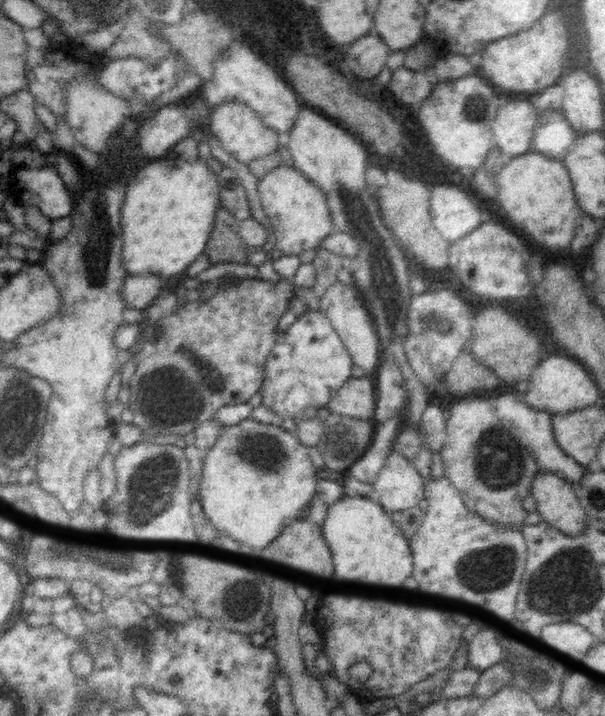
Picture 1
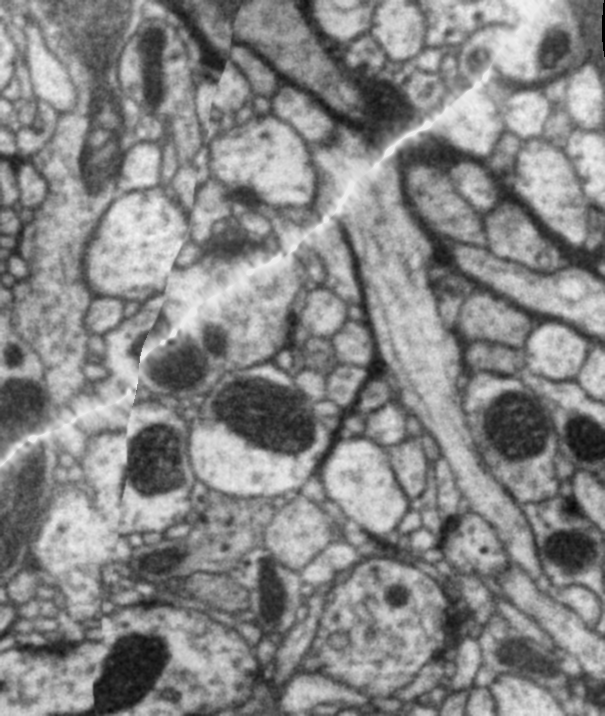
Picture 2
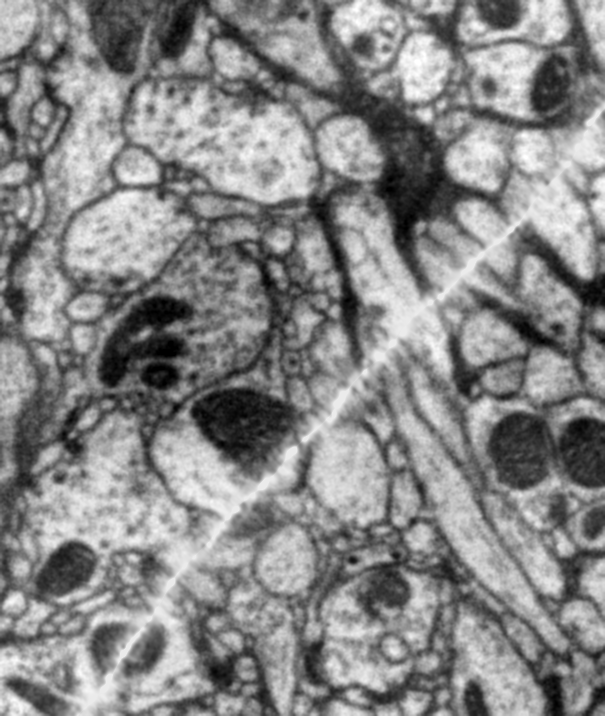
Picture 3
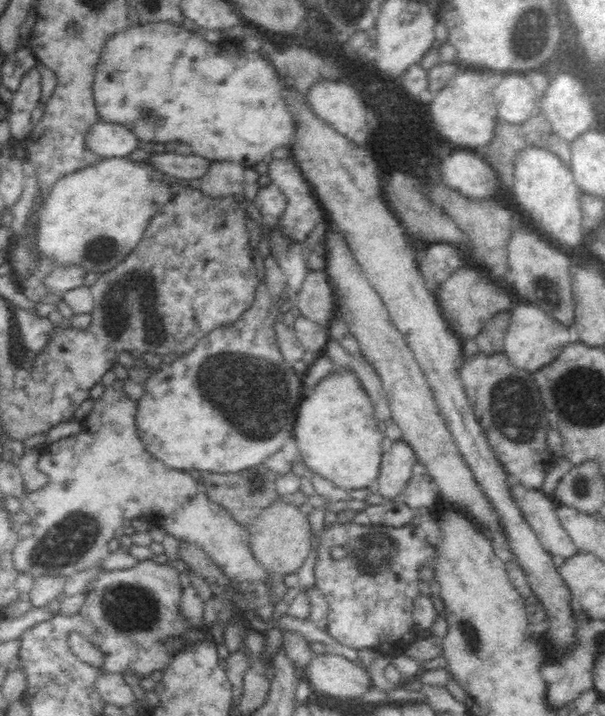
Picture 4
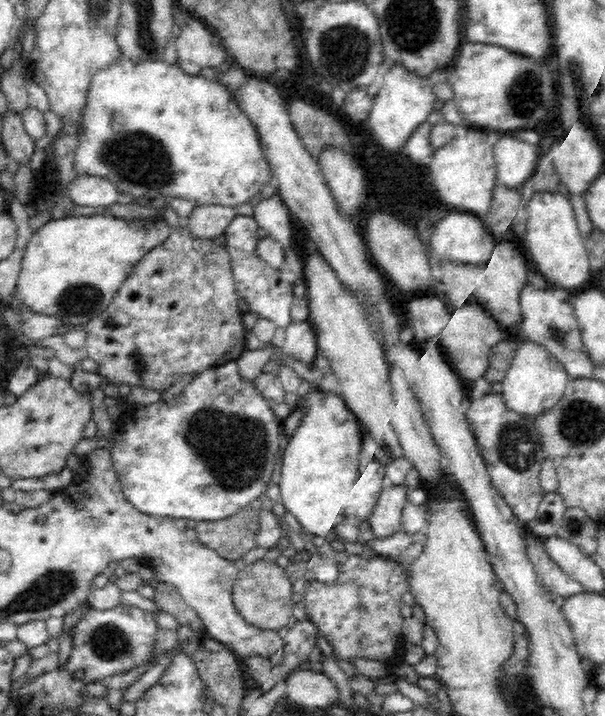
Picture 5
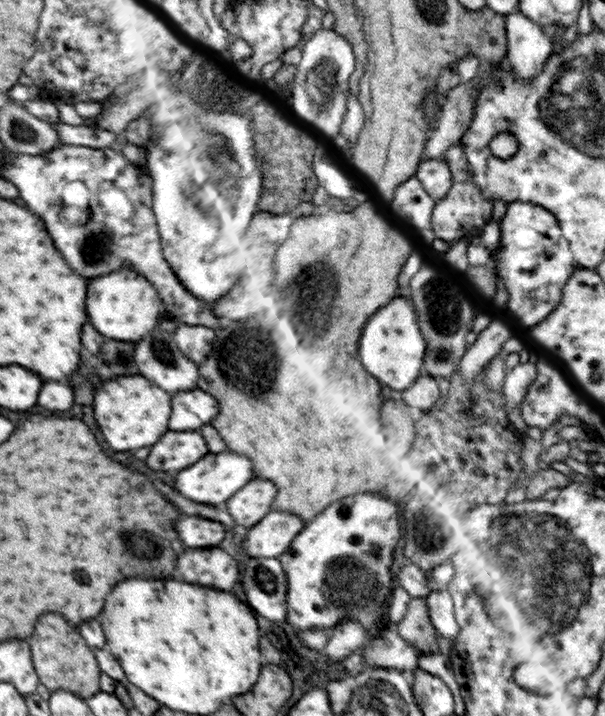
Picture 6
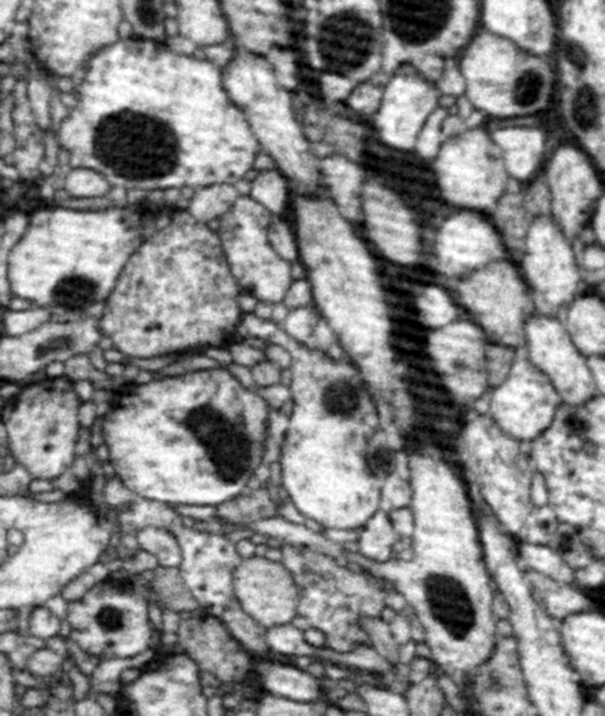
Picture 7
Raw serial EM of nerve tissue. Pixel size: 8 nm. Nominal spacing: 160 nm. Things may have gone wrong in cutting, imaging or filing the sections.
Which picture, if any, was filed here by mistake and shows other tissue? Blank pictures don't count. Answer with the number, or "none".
6

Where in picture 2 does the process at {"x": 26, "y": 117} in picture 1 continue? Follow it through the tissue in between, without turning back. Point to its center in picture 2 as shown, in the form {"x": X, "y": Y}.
{"x": 0, "y": 111}

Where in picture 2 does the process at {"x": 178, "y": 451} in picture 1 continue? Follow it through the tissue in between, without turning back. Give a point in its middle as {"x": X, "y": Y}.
{"x": 145, "y": 478}

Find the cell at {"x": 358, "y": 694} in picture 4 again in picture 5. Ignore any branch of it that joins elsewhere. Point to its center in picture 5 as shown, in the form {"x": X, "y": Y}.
{"x": 314, "y": 692}

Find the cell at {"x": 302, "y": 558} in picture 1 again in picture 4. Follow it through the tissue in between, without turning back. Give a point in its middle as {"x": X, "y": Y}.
{"x": 280, "y": 538}

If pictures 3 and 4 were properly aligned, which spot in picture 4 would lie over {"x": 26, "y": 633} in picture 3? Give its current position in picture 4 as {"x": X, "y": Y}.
{"x": 38, "y": 605}

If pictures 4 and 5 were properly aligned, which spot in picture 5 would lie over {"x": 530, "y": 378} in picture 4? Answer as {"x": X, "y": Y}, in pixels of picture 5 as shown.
{"x": 531, "y": 413}

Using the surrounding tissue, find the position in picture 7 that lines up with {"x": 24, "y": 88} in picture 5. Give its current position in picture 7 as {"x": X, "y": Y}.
{"x": 30, "y": 77}

